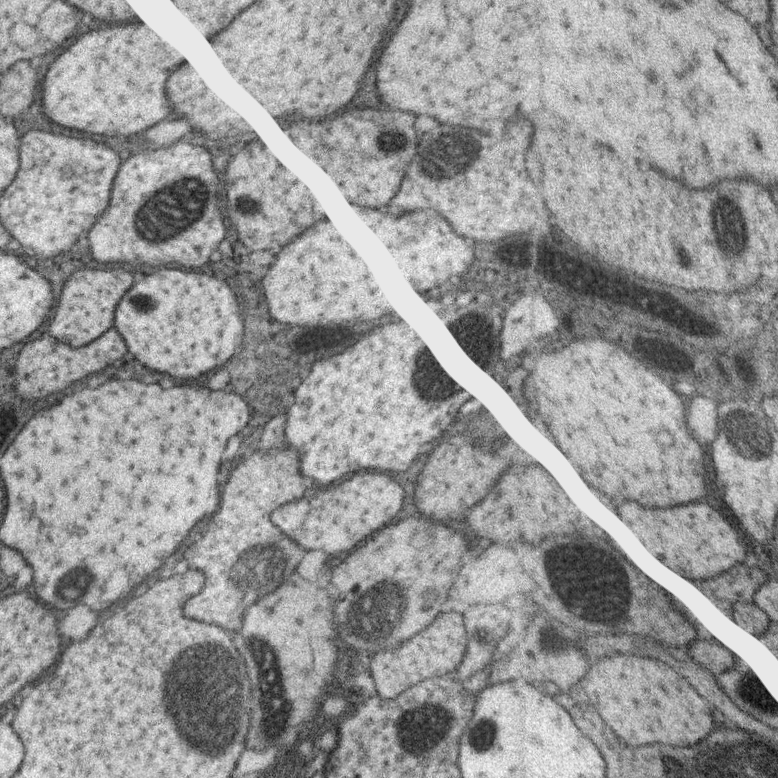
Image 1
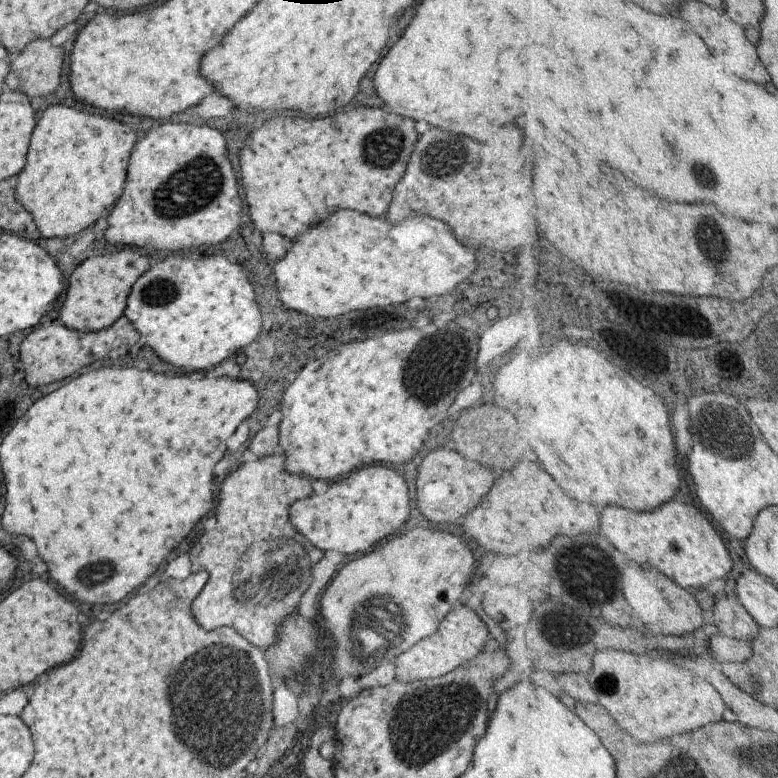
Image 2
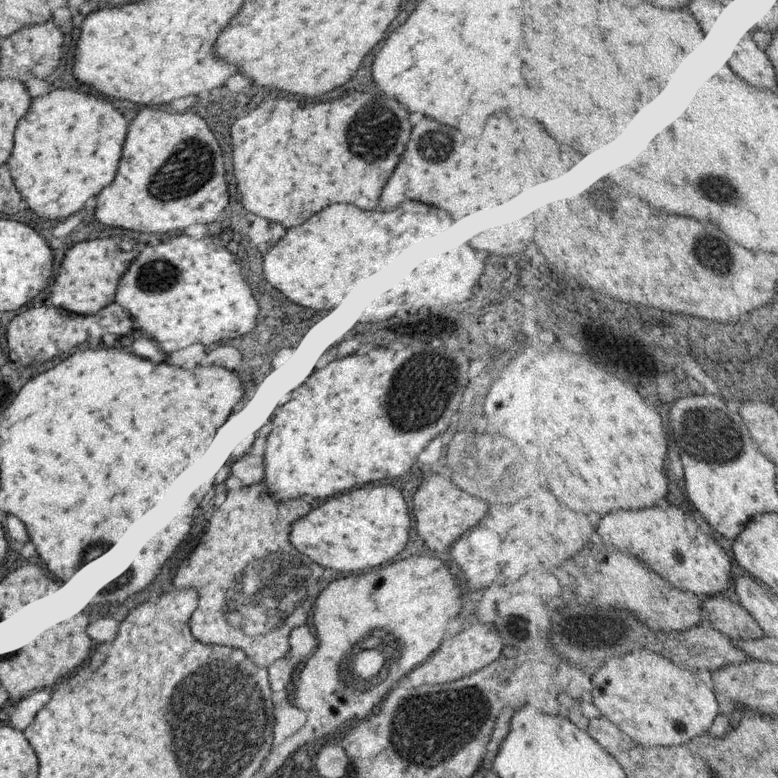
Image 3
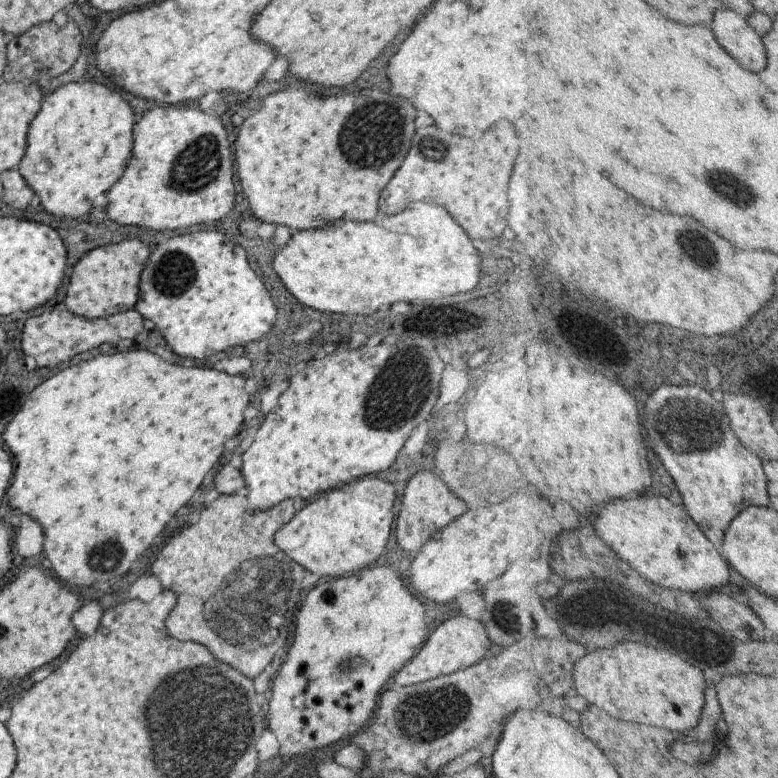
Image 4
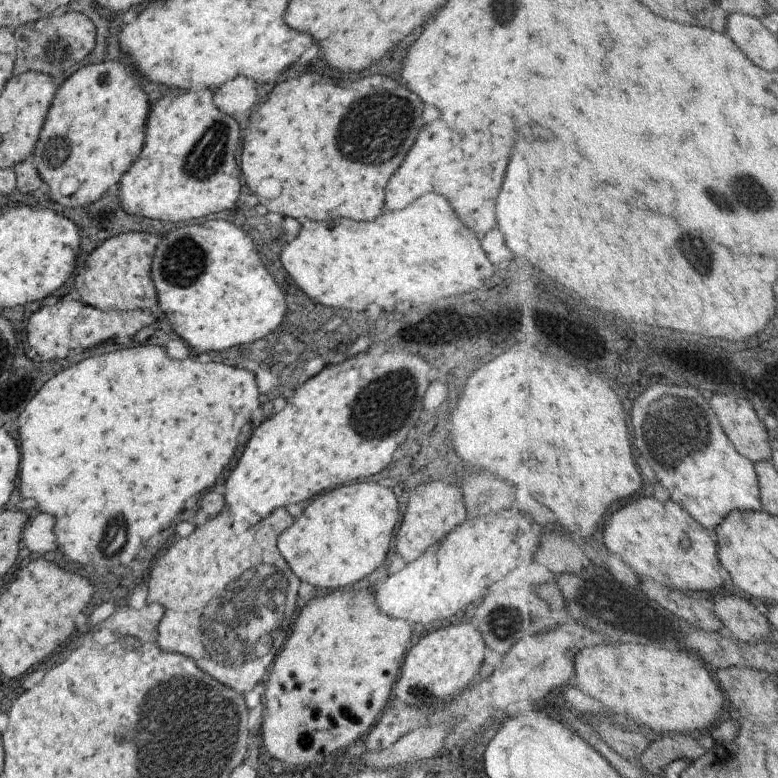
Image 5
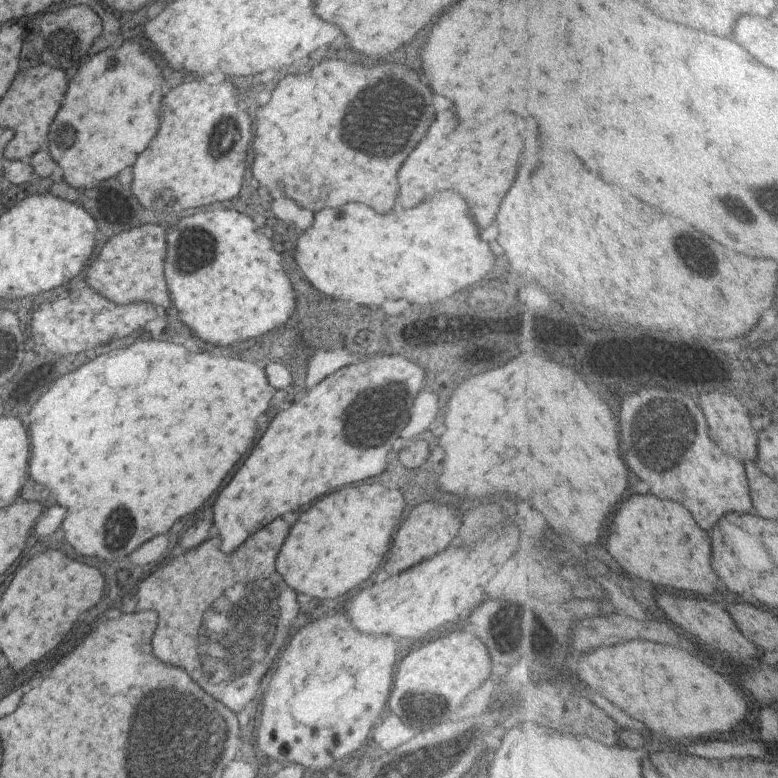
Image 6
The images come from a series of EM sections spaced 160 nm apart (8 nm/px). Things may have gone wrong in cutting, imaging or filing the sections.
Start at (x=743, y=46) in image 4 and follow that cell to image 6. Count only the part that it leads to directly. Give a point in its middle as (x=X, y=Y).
(x=760, y=35)

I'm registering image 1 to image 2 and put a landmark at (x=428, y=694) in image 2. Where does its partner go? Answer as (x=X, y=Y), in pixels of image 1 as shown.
(x=422, y=700)

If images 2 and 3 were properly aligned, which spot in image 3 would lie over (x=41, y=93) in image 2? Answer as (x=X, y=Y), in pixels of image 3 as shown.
(x=35, y=86)

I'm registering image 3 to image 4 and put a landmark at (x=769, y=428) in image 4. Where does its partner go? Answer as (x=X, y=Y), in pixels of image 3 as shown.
(x=775, y=435)

